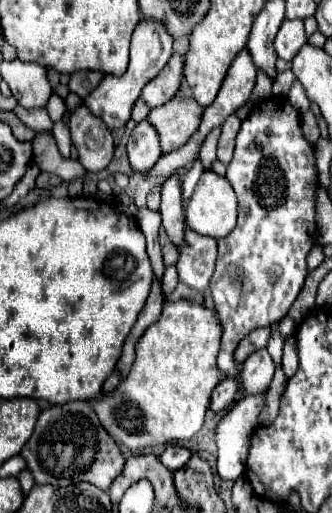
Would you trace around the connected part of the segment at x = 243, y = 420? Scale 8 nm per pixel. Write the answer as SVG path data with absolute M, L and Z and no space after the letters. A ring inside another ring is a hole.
M251 395L237 401L215 427L217 445L217 473L223 479L235 481L245 471L249 443L253 431L259 427L259 413L263 409L263 395Z

